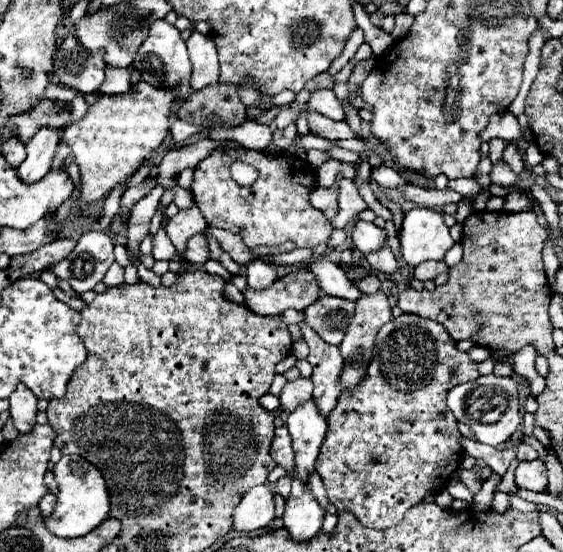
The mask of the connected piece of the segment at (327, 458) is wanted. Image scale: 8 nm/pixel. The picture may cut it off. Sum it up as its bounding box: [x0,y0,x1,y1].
[315,313,479,529]

